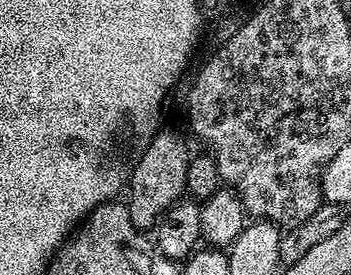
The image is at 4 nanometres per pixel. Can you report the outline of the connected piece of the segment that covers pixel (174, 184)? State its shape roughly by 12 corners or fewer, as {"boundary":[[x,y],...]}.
{"boundary":[[163,129],[129,169],[125,201],[147,231],[184,196],[192,158]]}

